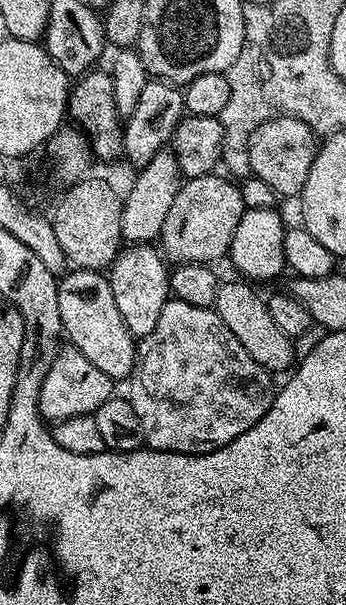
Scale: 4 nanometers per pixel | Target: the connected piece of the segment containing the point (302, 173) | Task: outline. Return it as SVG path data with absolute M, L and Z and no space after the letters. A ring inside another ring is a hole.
M271 118L254 132L248 141L248 159L252 174L258 180L266 180L276 195L298 196L310 176L310 164L318 149L318 135L305 122L297 118Z

